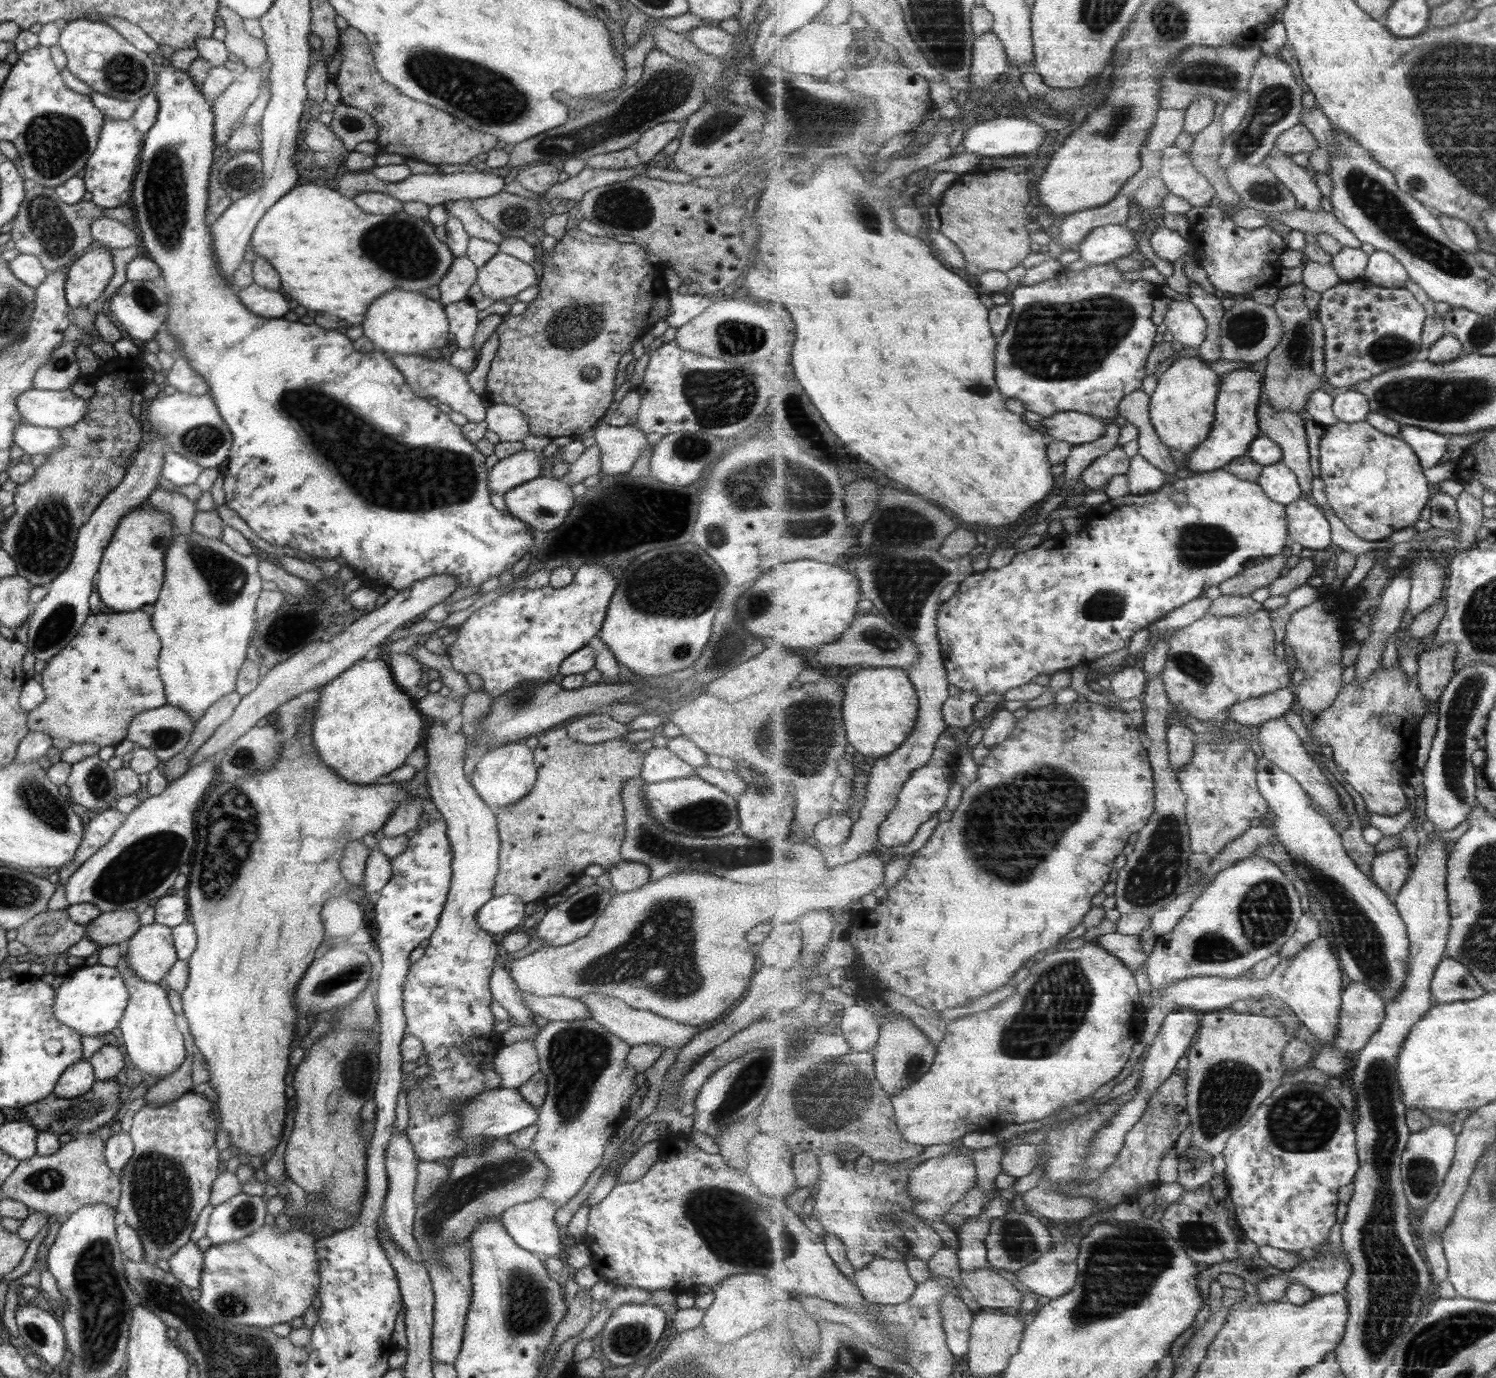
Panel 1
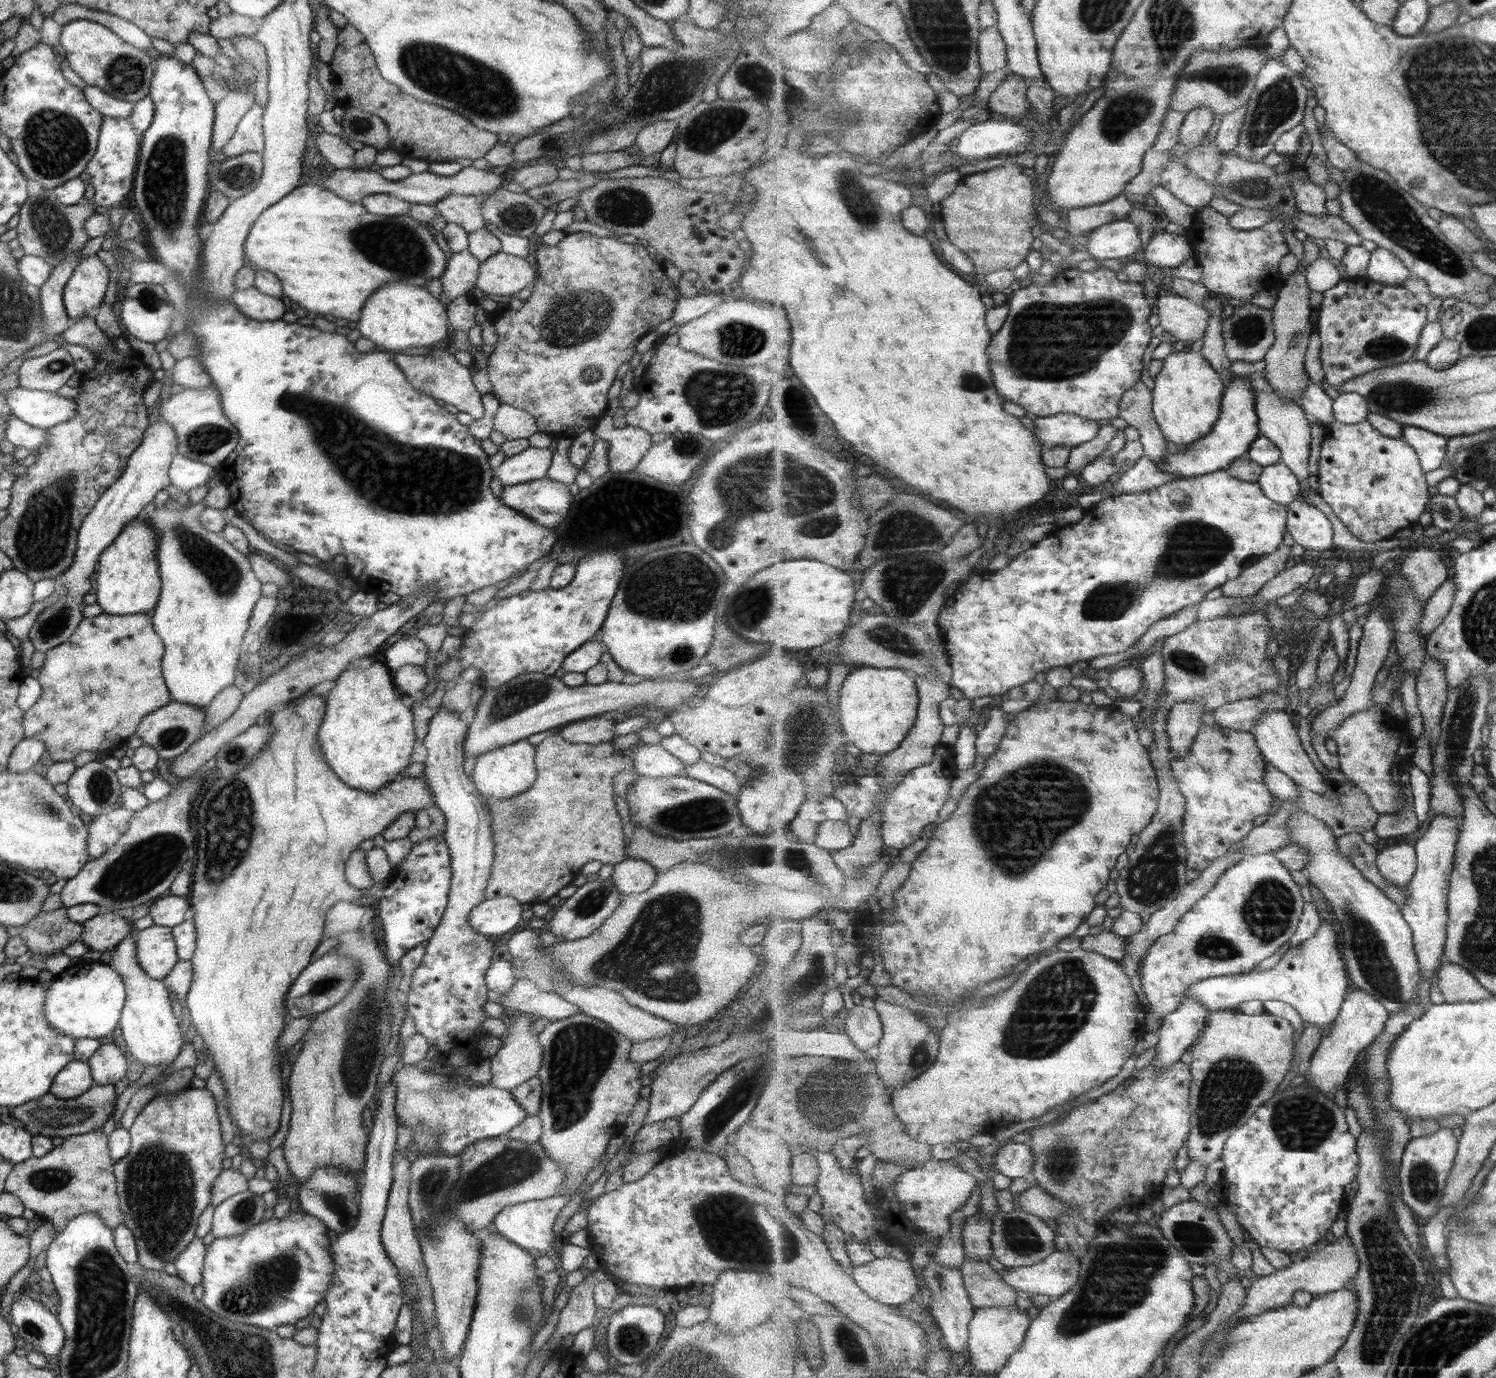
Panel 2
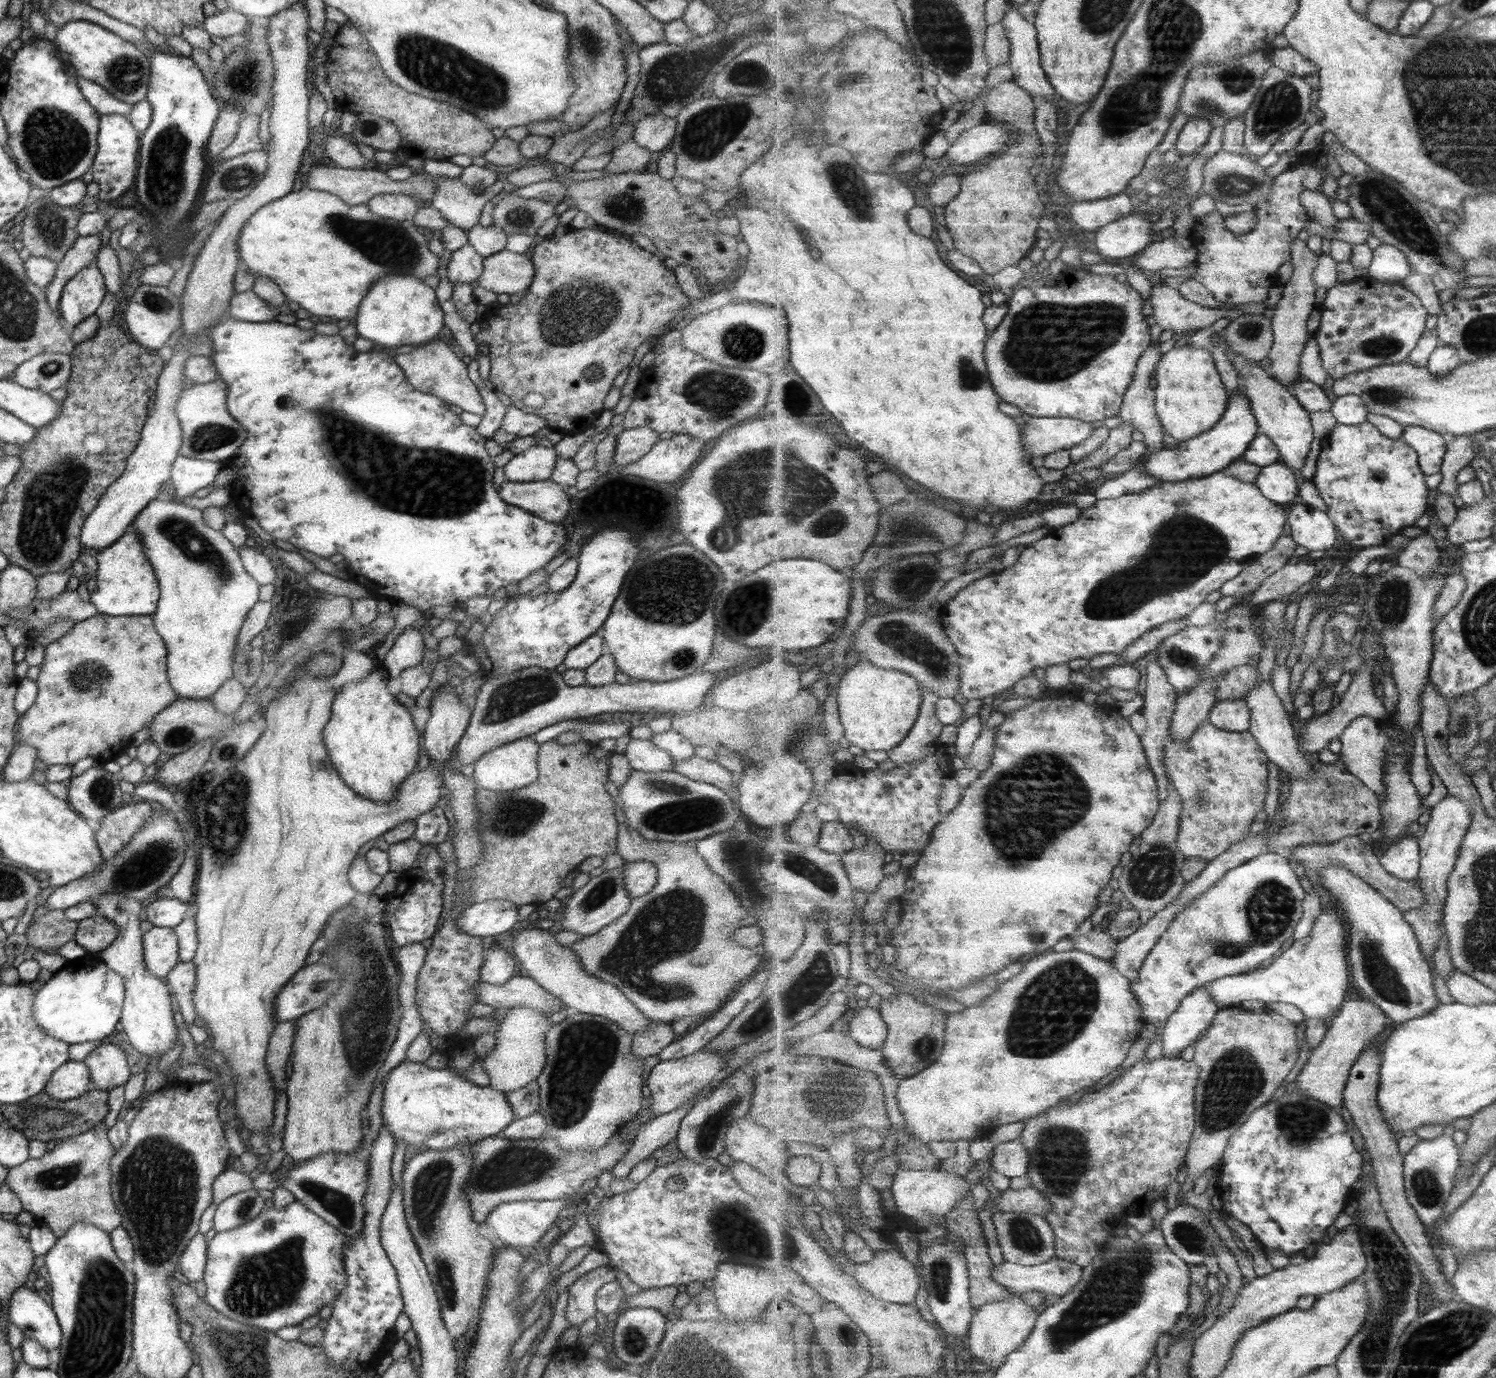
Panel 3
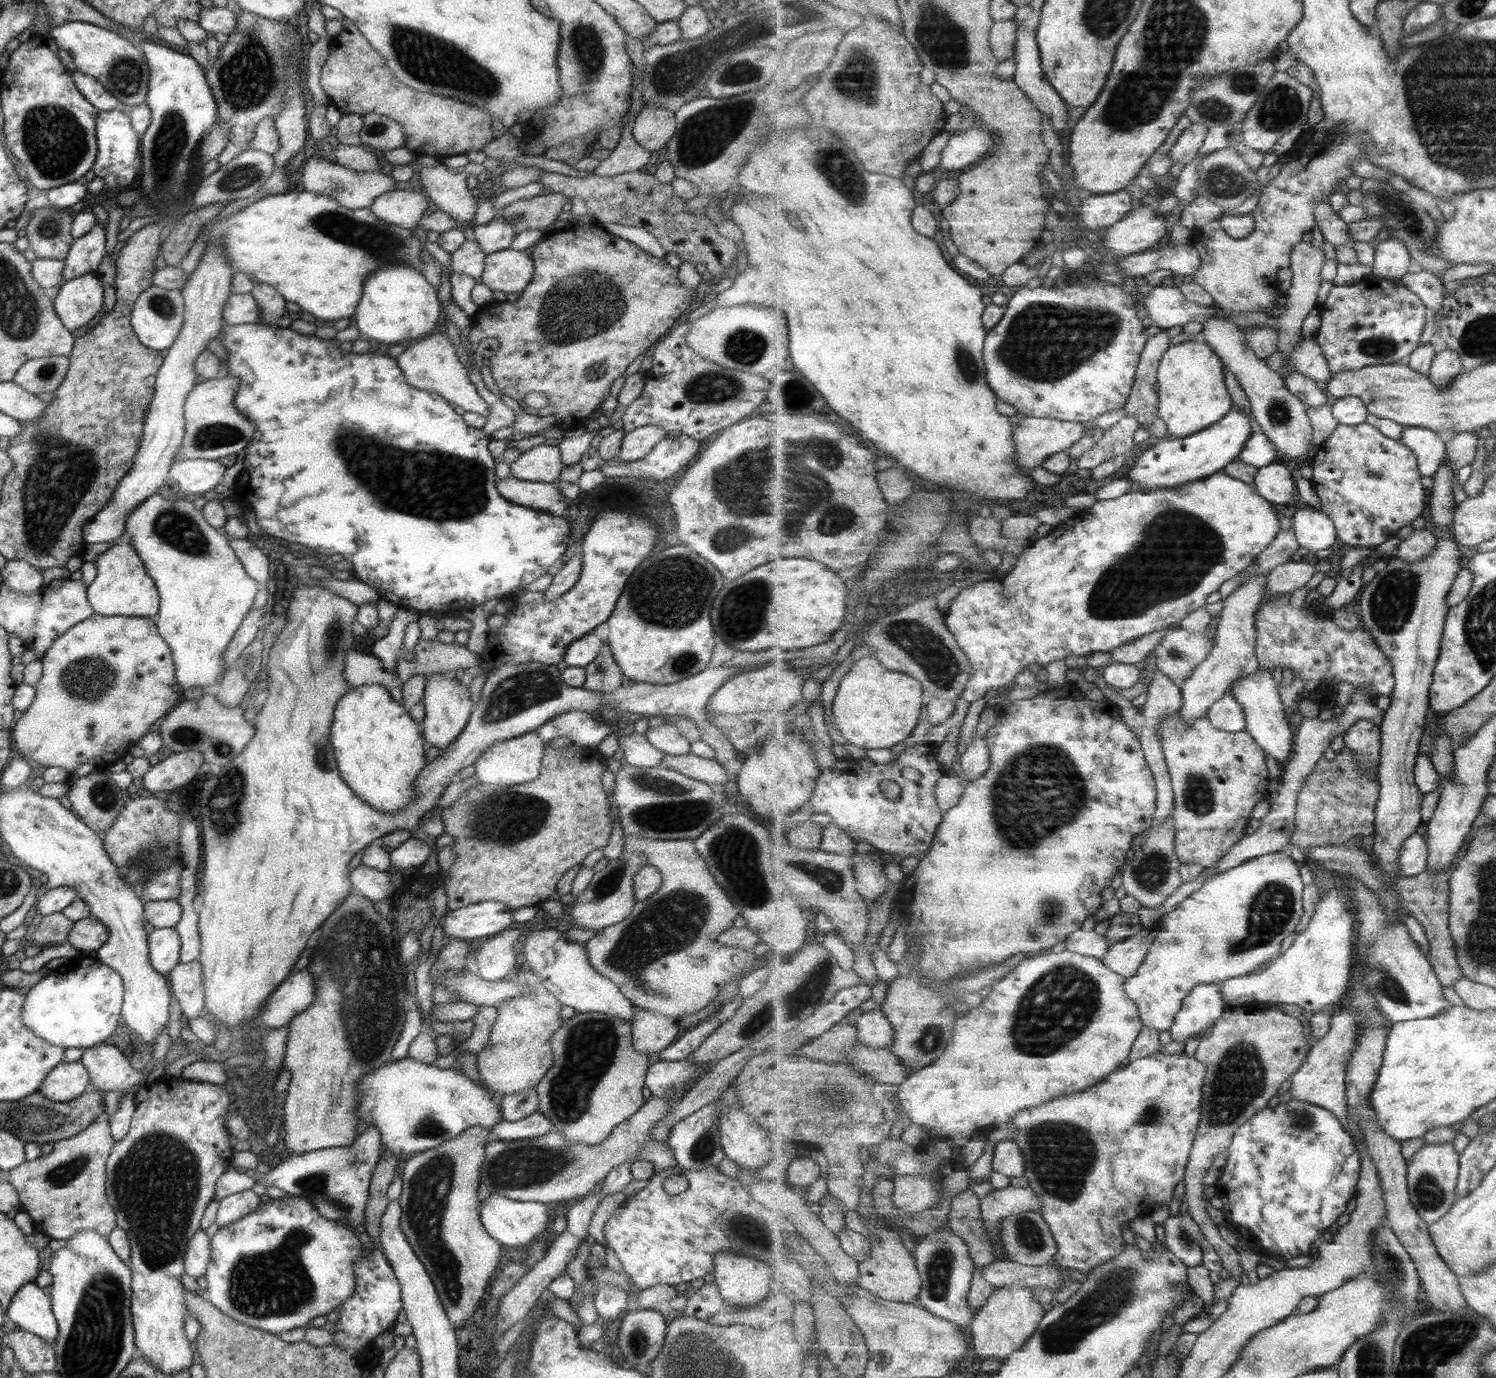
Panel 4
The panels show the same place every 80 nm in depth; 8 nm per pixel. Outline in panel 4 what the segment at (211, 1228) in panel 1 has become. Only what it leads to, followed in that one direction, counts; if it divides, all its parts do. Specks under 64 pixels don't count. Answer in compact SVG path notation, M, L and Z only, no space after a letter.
M251 1189L224 1196L218 1202L219 1206L214 1220L218 1227L239 1220L242 1216L257 1208L257 1205L260 1203L259 1196L253 1193Z

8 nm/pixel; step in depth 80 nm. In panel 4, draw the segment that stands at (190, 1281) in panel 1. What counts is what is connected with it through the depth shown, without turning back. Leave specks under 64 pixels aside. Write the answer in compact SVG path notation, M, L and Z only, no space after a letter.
M197 1229L188 1240L183 1257L184 1272L193 1278L204 1276L210 1261L210 1238L203 1229Z

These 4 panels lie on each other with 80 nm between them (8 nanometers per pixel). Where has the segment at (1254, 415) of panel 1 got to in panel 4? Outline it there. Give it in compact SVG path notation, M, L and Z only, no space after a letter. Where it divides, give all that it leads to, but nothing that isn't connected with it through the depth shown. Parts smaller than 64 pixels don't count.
M1233 408L1220 423L1213 424L1207 430L1189 437L1177 437L1173 440L1163 438L1156 442L1150 449L1134 458L1134 465L1126 472L1125 477L1139 487L1136 490L1141 491L1173 488L1191 483L1193 480L1205 479L1238 460L1240 452L1256 428L1252 415Z

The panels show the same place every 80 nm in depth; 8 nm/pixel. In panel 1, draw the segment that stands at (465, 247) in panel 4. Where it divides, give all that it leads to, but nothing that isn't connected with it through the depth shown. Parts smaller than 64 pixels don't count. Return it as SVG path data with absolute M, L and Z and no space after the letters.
M466 254L454 257L447 272L437 284L440 292L438 303L444 307L465 299L467 291L476 284L476 269Z

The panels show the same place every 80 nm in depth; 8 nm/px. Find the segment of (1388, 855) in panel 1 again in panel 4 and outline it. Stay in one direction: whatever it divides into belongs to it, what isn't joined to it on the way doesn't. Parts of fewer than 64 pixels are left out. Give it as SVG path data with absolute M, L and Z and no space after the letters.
M1412 835L1408 841L1405 841L1401 853L1399 853L1399 874L1401 877L1413 878L1427 871L1427 856L1429 848L1425 844L1424 835Z

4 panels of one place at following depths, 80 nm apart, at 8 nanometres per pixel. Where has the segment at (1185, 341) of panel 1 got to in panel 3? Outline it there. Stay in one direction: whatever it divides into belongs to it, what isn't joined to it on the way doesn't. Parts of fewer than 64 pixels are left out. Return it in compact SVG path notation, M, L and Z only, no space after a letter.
M1162 284L1152 288L1150 306L1156 323L1164 330L1172 330L1177 334L1191 330L1195 333L1201 328L1207 328L1225 318L1230 311L1197 304L1195 301L1187 300L1179 289Z

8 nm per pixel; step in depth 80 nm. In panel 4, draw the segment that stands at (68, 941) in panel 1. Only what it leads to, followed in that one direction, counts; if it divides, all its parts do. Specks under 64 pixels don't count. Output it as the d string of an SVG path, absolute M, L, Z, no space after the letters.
M60 913L41 917L37 928L29 930L26 940L39 946L61 944L74 922Z

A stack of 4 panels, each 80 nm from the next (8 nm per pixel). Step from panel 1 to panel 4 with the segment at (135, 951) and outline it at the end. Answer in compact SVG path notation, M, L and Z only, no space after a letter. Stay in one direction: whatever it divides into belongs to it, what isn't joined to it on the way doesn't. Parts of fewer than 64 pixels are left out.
M174 927L154 928L147 935L149 966L161 974L169 973L178 963L180 938Z

